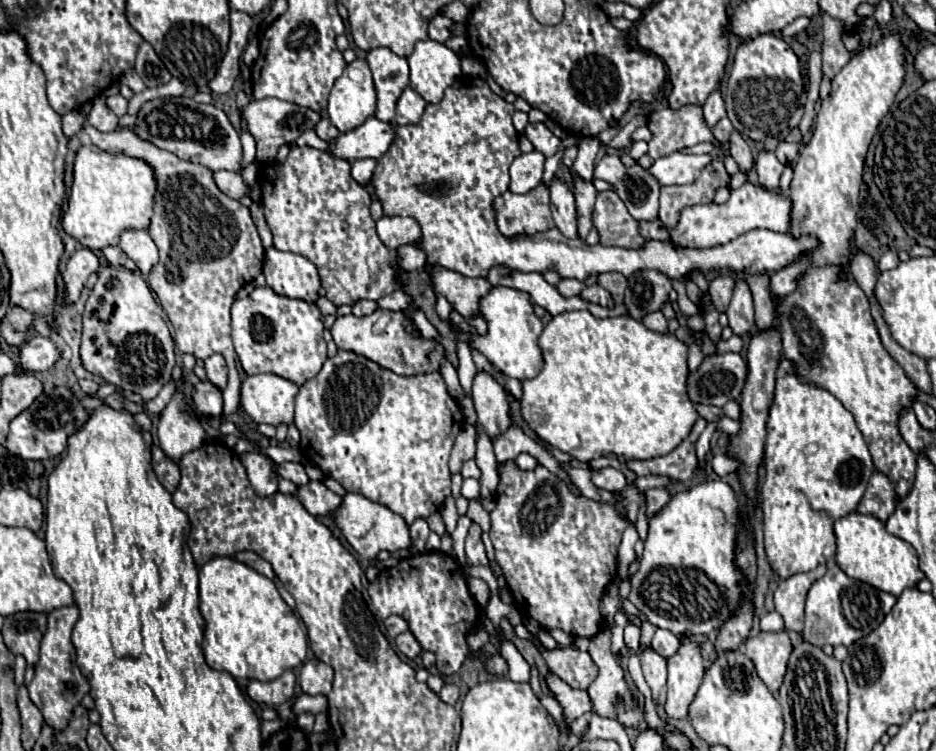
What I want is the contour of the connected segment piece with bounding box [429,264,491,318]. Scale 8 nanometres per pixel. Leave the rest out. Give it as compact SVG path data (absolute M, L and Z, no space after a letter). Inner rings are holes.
M431 266L429 282L433 286L435 296L445 296L449 304L463 316L479 314L477 300L485 296L491 284L485 278L467 278L459 272L447 270L443 266Z

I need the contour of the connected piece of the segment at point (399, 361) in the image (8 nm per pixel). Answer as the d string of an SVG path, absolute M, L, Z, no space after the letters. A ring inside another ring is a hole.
M379 308L371 316L363 316L363 318L357 318L353 314L337 318L333 328L331 328L331 334L333 334L333 340L335 340L339 350L349 350L349 352L355 352L359 356L365 356L365 358L377 362L379 366L383 366L395 374L413 376L419 372L439 370L441 360L445 358L443 346L435 340L419 338L417 334L407 334L405 324L407 324L407 316L403 312L391 312L391 310ZM381 316L387 316L387 324L383 330L375 332L375 322L379 322Z

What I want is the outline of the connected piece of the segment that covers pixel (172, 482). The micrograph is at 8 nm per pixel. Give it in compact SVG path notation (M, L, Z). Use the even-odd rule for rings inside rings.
M153 446L153 448L151 448L151 464L153 464L153 470L155 470L159 482L163 484L163 488L173 494L173 492L177 490L177 486L179 486L179 480L181 480L181 476L179 476L179 466L175 466L175 462L169 460L169 458L161 452L159 446Z

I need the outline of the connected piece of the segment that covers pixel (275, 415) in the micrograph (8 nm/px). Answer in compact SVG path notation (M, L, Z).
M275 374L247 376L241 384L241 406L255 424L291 424L297 390L297 384Z

